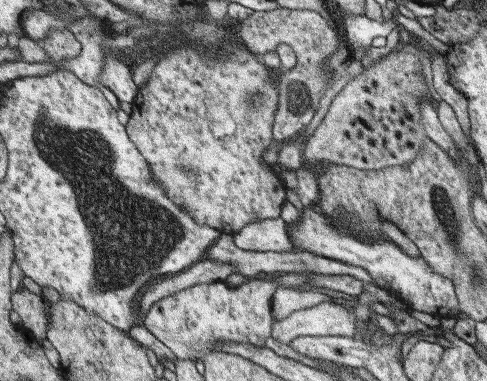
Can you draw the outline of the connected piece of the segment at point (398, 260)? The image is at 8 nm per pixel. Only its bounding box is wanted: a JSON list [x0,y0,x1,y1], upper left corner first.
[287,207,459,318]

